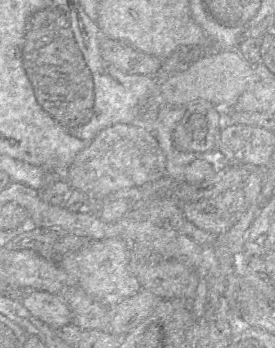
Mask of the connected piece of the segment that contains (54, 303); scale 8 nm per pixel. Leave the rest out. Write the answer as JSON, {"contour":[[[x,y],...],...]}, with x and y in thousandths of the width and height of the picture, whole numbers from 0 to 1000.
{"contour":[[[120,833],[76,868],[124,911],[196,948],[262,925],[262,897],[251,879],[200,845]]]}

